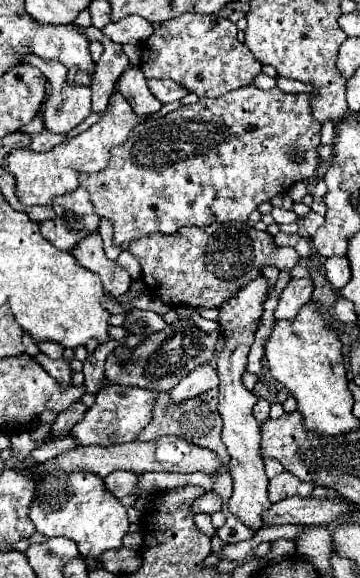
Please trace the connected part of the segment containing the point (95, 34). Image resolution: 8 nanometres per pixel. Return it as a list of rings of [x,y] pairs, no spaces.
[[[76,25],[76,29],[86,35],[86,39],[90,41],[100,41],[104,47],[104,55],[100,59],[100,63],[96,63],[96,71],[92,77],[92,111],[104,111],[110,99],[110,93],[116,87],[116,81],[120,79],[122,71],[128,69],[128,57],[122,51],[122,45],[110,41],[100,29],[96,27],[80,27]]]

